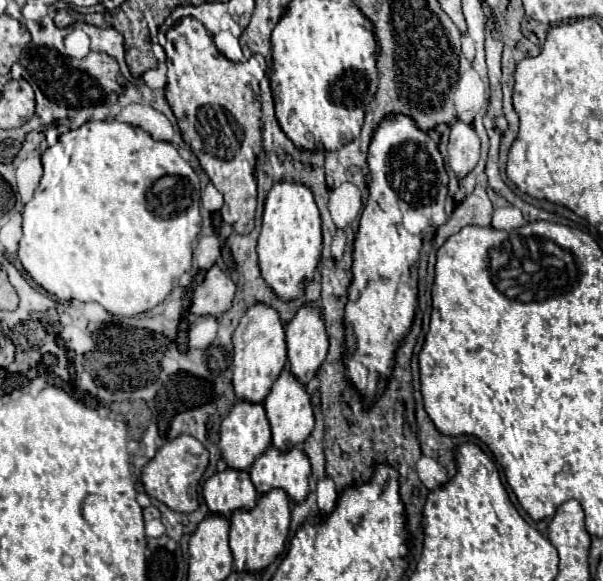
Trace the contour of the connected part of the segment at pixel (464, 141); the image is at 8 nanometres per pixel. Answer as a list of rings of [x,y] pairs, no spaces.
[[[457,121],[451,127],[449,137],[449,149],[447,149],[447,165],[457,175],[459,181],[473,171],[473,167],[479,161],[479,137],[473,129],[473,125]]]

